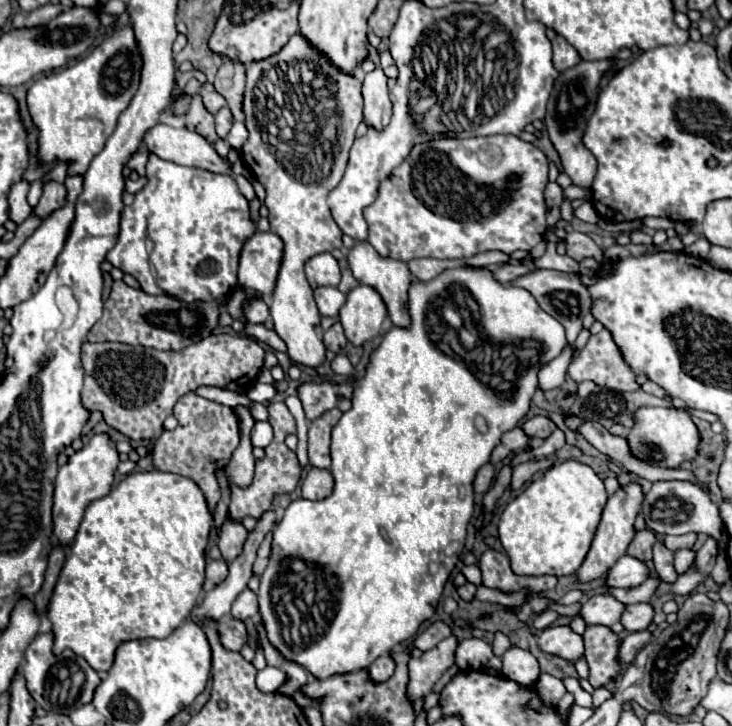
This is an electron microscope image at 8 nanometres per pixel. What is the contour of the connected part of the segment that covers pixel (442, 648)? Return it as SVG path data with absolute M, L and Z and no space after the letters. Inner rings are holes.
M447 637L433 649L425 651L419 659L409 661L409 683L407 683L407 699L415 705L417 699L427 697L433 691L433 685L443 675L447 667L453 665L457 639Z

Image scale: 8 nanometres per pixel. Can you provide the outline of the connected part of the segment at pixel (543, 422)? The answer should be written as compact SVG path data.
M535 415L535 417L531 417L531 419L525 419L525 421L521 423L521 429L525 431L527 437L547 439L547 437L557 429L557 425L555 425L549 417L545 417L545 415Z

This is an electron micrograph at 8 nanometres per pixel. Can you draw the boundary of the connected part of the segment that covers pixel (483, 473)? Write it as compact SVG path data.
M491 463L483 465L483 467L477 471L477 475L475 475L475 481L473 481L473 489L475 489L475 493L487 493L487 489L491 487L493 475L495 475L495 471L493 471L493 465L491 465Z

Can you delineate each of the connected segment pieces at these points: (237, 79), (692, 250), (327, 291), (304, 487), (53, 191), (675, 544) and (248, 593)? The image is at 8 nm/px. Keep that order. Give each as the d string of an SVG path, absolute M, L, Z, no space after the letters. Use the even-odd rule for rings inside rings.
M225 59L215 77L215 91L225 97L235 121L243 121L243 89L245 89L245 69L241 63Z
M700 237L693 244L688 246L685 249L685 252L694 257L699 257L700 259L706 259L711 248L711 244L707 241L706 238Z
M317 287L315 301L317 301L321 315L335 317L335 315L339 315L341 307L345 305L345 295L337 287Z
M311 467L305 475L305 481L301 483L301 497L303 499L325 499L333 493L333 475L325 469Z
M47 183L43 187L43 197L33 207L33 215L47 219L53 211L57 211L57 207L63 207L63 205L65 205L65 185L63 183Z
M685 533L685 535L667 535L665 537L665 547L669 547L669 551L679 551L679 549L689 549L689 547L693 547L693 543L695 543L695 539L697 539L697 533Z
M249 587L235 599L233 607L231 607L231 615L235 619L249 619L253 615L257 615L257 593L251 591Z

